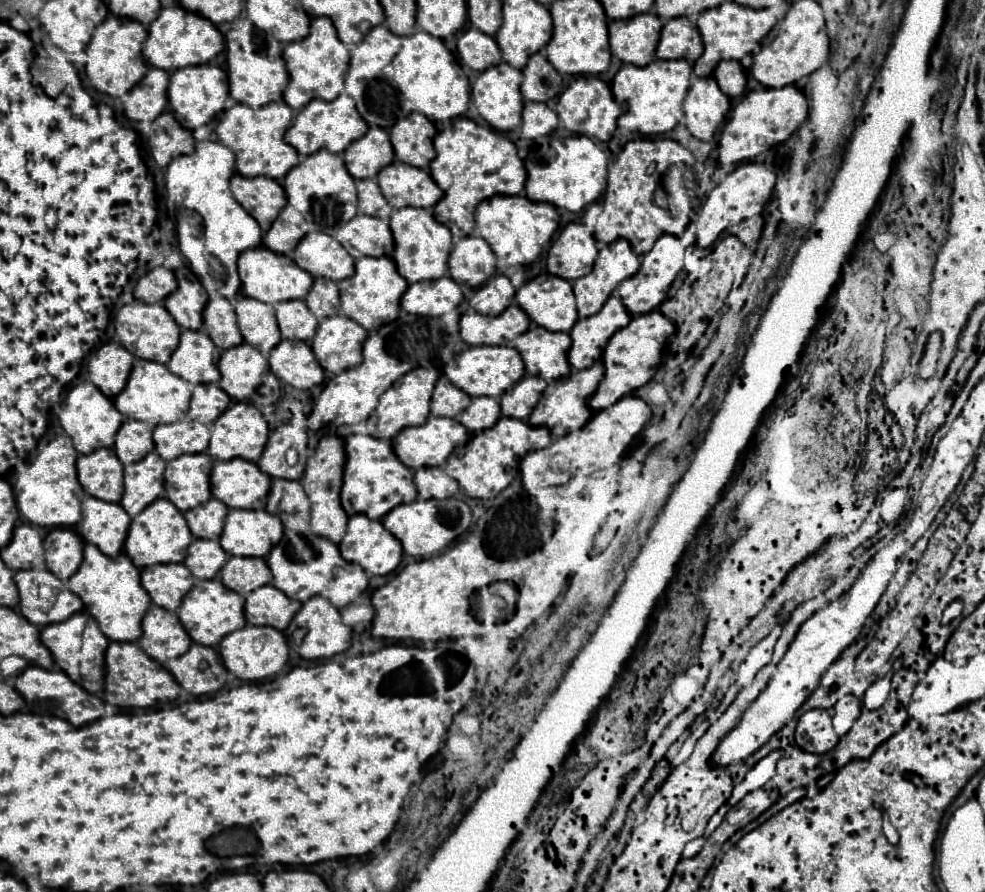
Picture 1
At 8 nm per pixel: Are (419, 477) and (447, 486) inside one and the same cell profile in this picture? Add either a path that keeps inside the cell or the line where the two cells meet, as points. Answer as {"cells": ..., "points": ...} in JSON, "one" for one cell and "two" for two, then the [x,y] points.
{"cells":"one","points":[[433,481]]}

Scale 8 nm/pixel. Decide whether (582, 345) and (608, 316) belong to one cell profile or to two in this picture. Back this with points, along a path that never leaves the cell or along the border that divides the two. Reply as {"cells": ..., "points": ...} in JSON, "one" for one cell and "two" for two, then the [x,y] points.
{"cells":"one","points":[[585,342]]}

